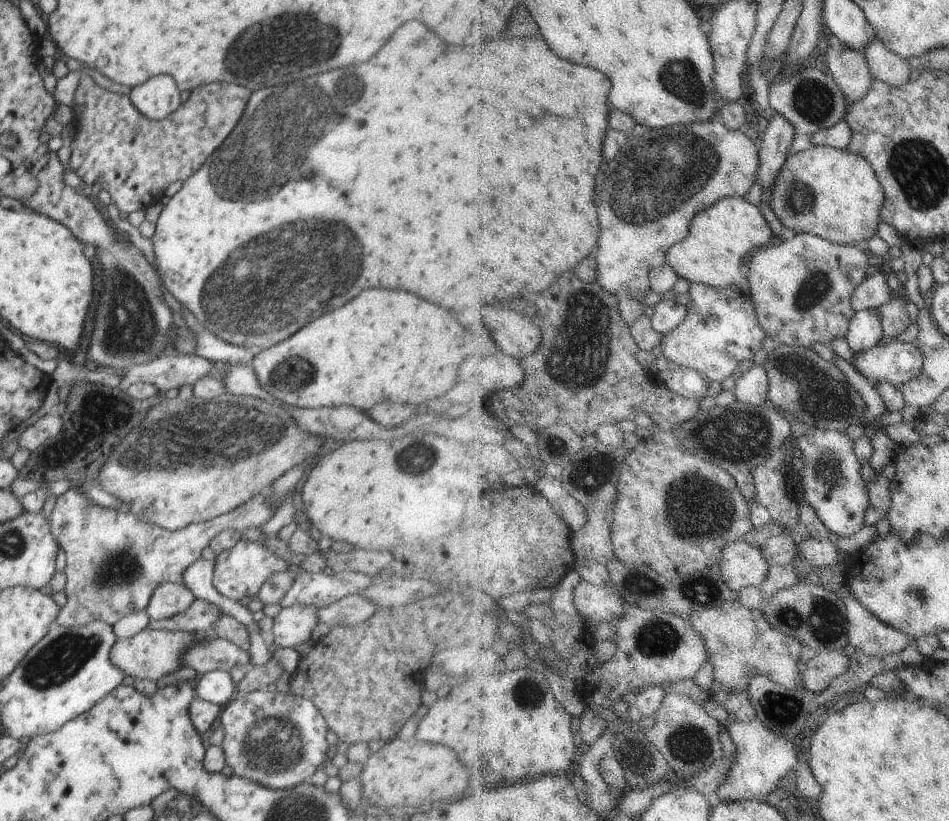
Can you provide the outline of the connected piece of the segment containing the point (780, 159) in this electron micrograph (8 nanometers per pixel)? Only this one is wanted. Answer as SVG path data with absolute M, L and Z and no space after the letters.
M778 113L771 120L761 148L762 166L759 172L759 182L764 188L770 188L772 192L776 190L778 176L788 162L796 132L794 124L784 114Z

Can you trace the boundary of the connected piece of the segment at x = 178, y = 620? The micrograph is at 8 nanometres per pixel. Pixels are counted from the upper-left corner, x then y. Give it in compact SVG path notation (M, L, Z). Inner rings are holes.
M195 598L190 608L166 619L151 619L148 628L154 630L170 630L170 632L192 632L205 635L211 632L218 618L222 618L218 606L206 600Z

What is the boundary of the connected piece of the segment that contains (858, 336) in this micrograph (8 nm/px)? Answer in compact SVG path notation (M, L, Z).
M881 308L860 311L851 322L847 341L854 353L876 348L884 340L885 328Z

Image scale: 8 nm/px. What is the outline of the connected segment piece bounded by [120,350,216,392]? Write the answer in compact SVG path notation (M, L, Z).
M168 350L168 354L160 354L152 362L134 365L127 372L120 388L127 390L128 386L136 383L154 384L160 392L167 392L184 385L193 385L208 376L216 362L206 360L195 354L176 354Z

